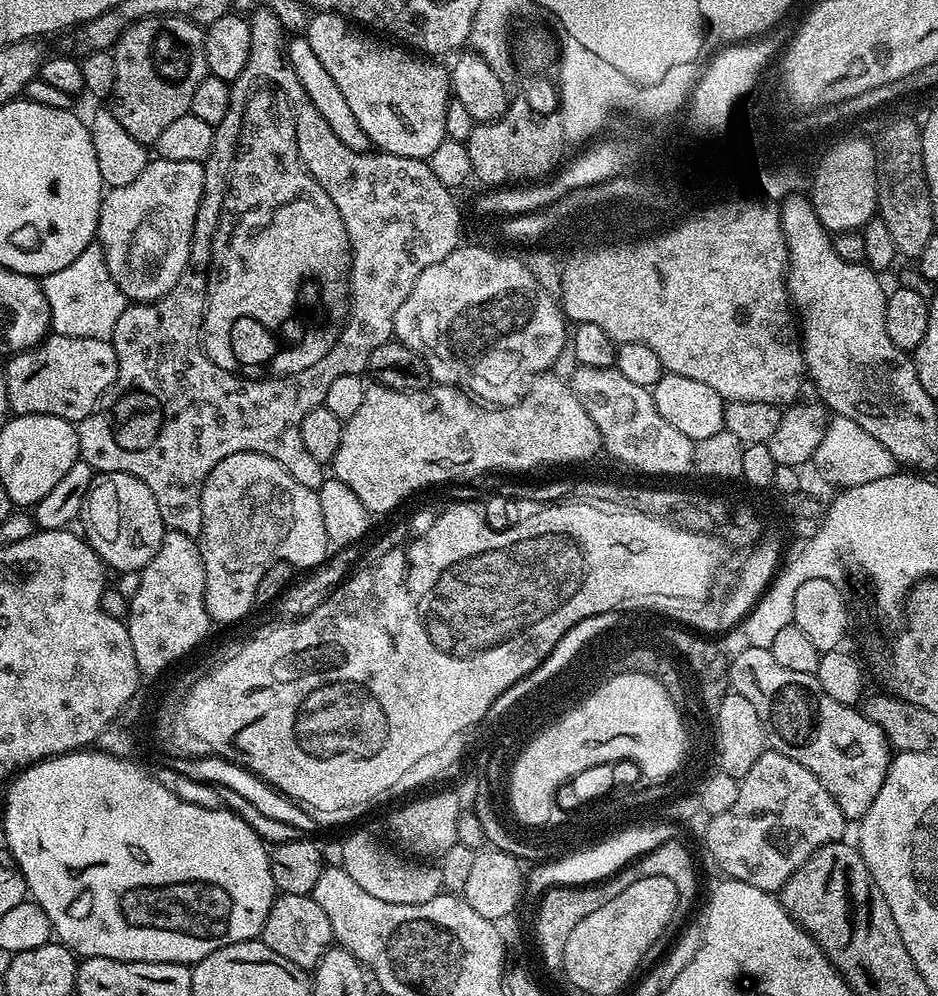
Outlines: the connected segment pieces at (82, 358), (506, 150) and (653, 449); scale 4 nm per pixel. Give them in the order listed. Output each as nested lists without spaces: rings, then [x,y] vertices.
[[[49,334],[41,344],[11,357],[8,369],[3,369],[6,378],[8,407],[17,416],[57,416],[63,420],[79,422],[85,420],[96,409],[100,399],[108,393],[108,387],[116,381],[118,358],[114,354],[111,340],[98,338],[70,338]]]
[[[516,98],[497,120],[476,122],[466,145],[472,176],[489,189],[520,186],[551,177],[561,167],[566,137],[555,112],[539,112]]]
[[[585,364],[573,367],[572,380],[570,387],[578,402],[590,414],[594,426],[598,426],[600,431],[600,442],[603,451],[609,452],[616,460],[621,460],[628,468],[633,468],[636,472],[645,472],[648,476],[680,476],[683,472],[693,471],[692,451],[693,443],[686,434],[674,430],[662,414],[658,414],[658,406],[654,406],[654,398],[651,391],[637,383],[630,382],[624,378],[619,370],[613,366],[611,368],[591,368]]]

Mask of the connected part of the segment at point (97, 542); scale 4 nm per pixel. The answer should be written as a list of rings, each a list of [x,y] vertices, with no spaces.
[[[102,472],[93,475],[92,485],[84,499],[83,535],[91,548],[94,549],[109,569],[116,568],[117,573],[126,571],[139,572],[158,554],[158,546],[162,546],[162,538],[166,531],[162,522],[162,514],[158,514],[158,502],[154,502],[154,494],[136,476],[125,472]]]

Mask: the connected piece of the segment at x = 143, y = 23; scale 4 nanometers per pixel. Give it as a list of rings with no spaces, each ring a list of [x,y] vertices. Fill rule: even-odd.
[[[147,16],[141,20],[136,20],[125,28],[120,39],[114,45],[112,57],[114,58],[114,90],[110,97],[110,111],[122,122],[123,128],[130,133],[130,138],[138,138],[138,142],[145,146],[155,145],[158,134],[174,122],[174,118],[182,118],[191,113],[190,98],[194,98],[194,90],[198,90],[198,82],[202,82],[204,77],[209,75],[208,63],[206,62],[206,50],[204,49],[205,29],[197,24],[195,20],[187,16]]]

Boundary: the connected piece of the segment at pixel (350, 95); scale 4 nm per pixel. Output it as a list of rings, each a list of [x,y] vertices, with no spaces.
[[[316,12],[313,17],[306,29],[310,47],[322,62],[322,66],[326,66],[326,71],[334,77],[334,82],[338,82],[338,90],[342,90],[346,106],[350,106],[354,118],[358,118],[358,126],[366,130],[369,141],[381,152],[427,160],[447,134],[446,114],[450,101],[449,69],[439,68],[436,65],[439,63],[431,59],[421,58],[395,43],[385,42],[361,30],[348,17],[339,16],[337,12]]]

